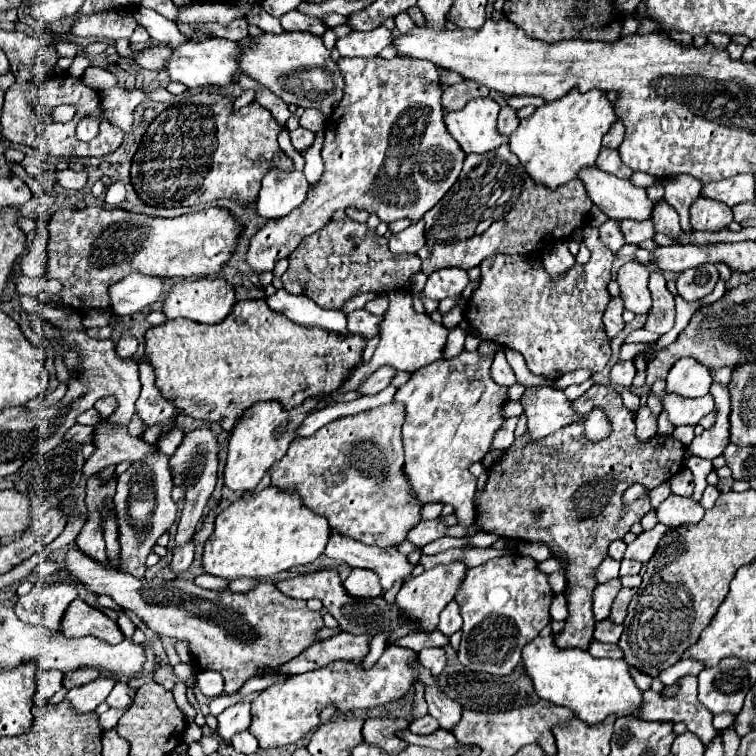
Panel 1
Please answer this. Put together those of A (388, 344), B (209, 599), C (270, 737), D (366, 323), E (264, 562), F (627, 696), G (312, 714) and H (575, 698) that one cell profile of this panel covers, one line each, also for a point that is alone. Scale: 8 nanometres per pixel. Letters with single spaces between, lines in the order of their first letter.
A
B
C G
D
E
F H

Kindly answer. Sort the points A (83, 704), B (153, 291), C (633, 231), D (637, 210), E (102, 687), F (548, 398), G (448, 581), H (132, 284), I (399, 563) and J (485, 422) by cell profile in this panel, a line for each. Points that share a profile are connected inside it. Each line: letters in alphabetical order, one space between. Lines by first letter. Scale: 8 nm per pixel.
A E
B H
C
D
F
G
I
J

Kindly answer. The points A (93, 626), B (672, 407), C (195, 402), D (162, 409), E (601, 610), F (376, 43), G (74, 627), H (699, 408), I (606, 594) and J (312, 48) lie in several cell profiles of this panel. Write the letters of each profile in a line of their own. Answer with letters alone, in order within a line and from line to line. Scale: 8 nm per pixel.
A G
B H
C
D
E I
F
J

